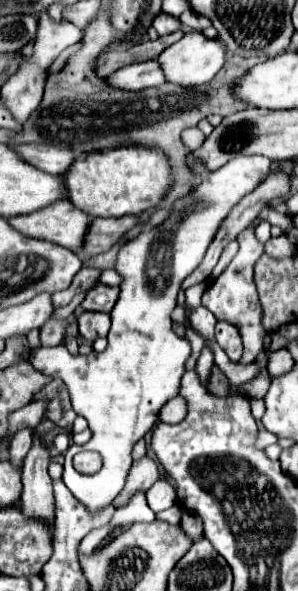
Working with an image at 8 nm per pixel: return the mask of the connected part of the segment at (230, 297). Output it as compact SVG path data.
M245 230L237 236L239 242L239 252L237 256L231 260L231 264L225 268L225 272L205 290L203 294L203 306L215 314L217 320L225 320L229 324L233 324L241 338L243 338L243 346L245 346L245 354L243 354L243 362L255 362L255 358L265 350L263 340L267 336L261 320L263 320L263 308L259 306L259 296L257 296L257 288L255 288L255 280L253 280L253 266L257 262L257 258L263 254L263 244L255 238L253 230Z

